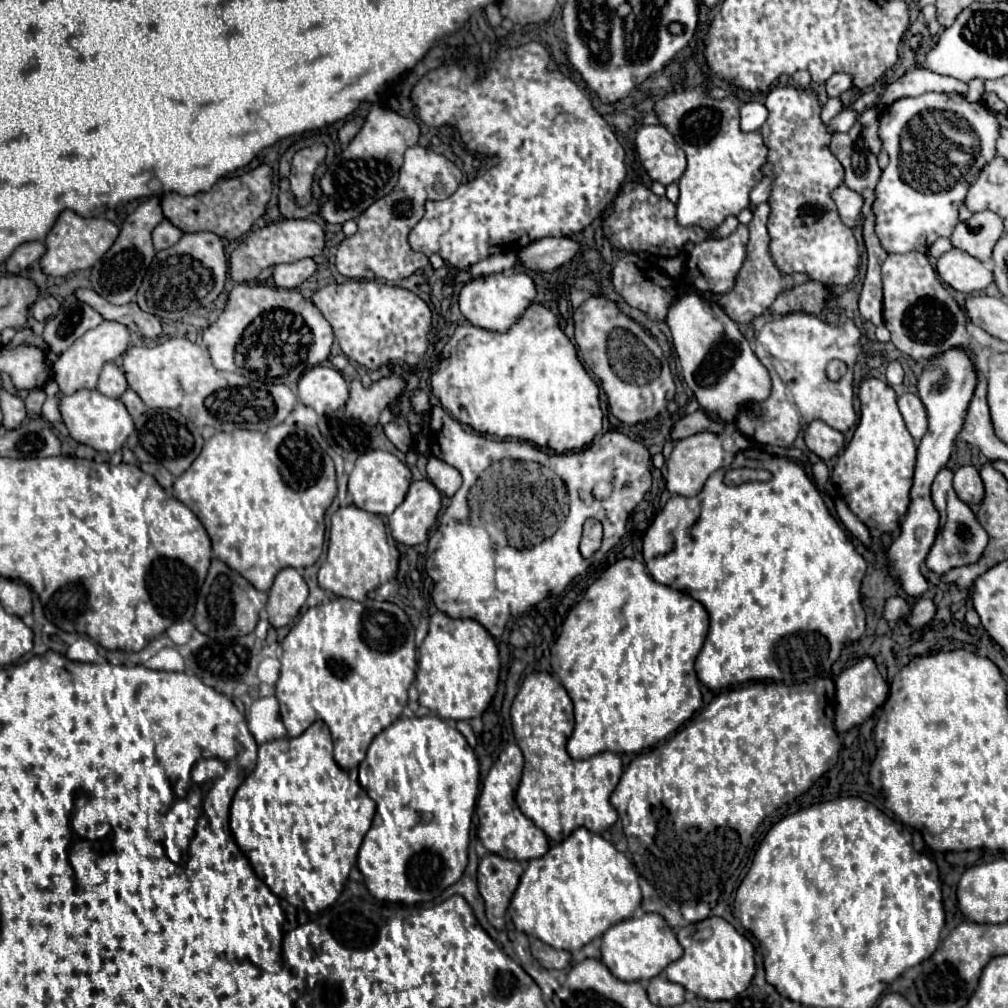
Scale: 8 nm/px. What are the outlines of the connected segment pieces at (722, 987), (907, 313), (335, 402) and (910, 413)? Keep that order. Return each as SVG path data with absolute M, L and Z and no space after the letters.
M707 917L699 923L691 923L677 933L683 947L683 957L667 965L665 977L683 985L687 991L709 1001L727 1001L743 993L755 975L755 949L737 929L721 917Z
M923 253L889 255L883 263L883 323L891 333L893 345L921 363L949 347L971 349L965 331L967 315L947 293Z
M317 365L299 379L297 397L301 399L301 403L315 409L319 415L325 415L337 411L347 403L349 389L347 381L337 369Z
M903 393L899 399L899 411L905 419L905 425L915 441L919 441L927 433L927 415L921 399L915 393Z

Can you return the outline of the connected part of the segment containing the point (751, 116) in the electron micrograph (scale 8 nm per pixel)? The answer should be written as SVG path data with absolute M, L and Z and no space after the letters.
M749 101L741 105L741 129L743 131L757 131L769 117L769 111L759 101Z

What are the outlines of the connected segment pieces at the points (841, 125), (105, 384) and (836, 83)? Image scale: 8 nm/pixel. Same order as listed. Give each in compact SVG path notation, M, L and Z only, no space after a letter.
M849 106L847 109L843 109L835 119L831 119L829 129L833 129L833 131L847 131L847 129L853 127L853 123L857 121L857 117L859 117L859 113L853 111Z
M107 363L99 375L99 385L97 389L107 395L107 397L113 397L113 399L119 399L125 389L127 389L127 381L125 381L125 375L123 371L115 365L115 363Z
M835 73L827 83L827 95L829 97L839 97L847 89L853 87L853 77L849 73Z

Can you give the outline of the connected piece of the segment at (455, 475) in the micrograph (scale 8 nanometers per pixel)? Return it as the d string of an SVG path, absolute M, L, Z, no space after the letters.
M435 455L429 457L427 461L427 475L431 479L431 483L445 495L453 495L459 485L463 483L463 477L459 477L459 471L451 465L447 465L445 461L437 459Z

